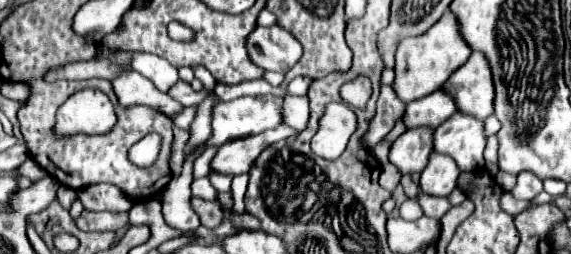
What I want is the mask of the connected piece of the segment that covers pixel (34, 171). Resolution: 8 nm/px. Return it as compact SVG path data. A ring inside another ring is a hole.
M26 159L26 163L22 163L22 167L18 167L20 175L28 177L28 179L42 179L46 175L46 171L42 171L42 167L38 167L38 163L34 163L34 159Z

